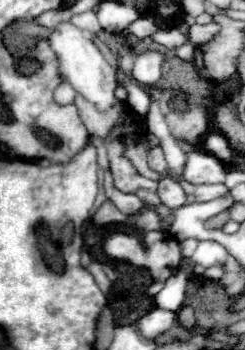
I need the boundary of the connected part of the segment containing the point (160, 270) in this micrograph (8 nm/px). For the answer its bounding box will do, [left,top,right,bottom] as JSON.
[139,232,181,282]

